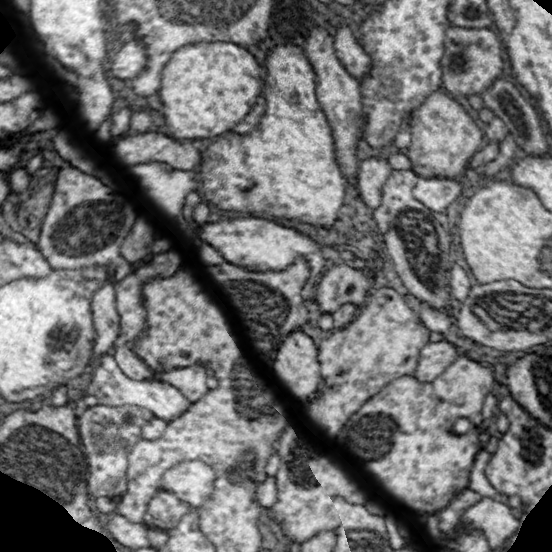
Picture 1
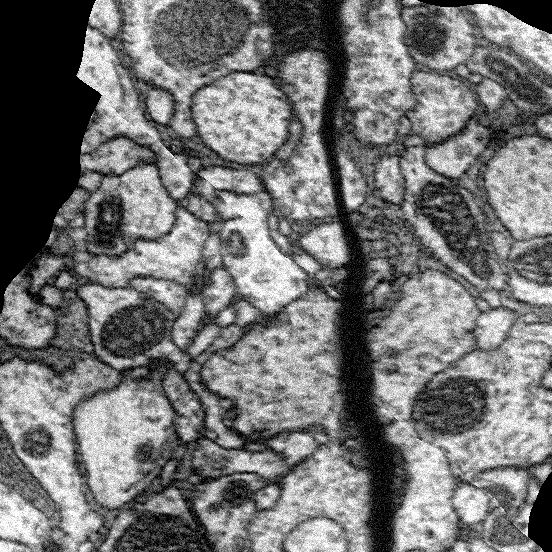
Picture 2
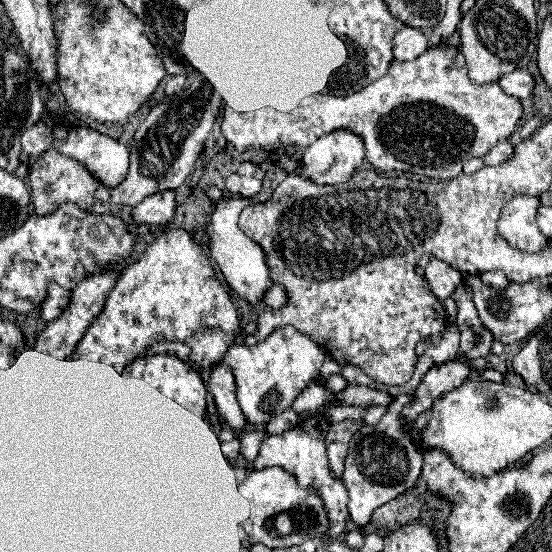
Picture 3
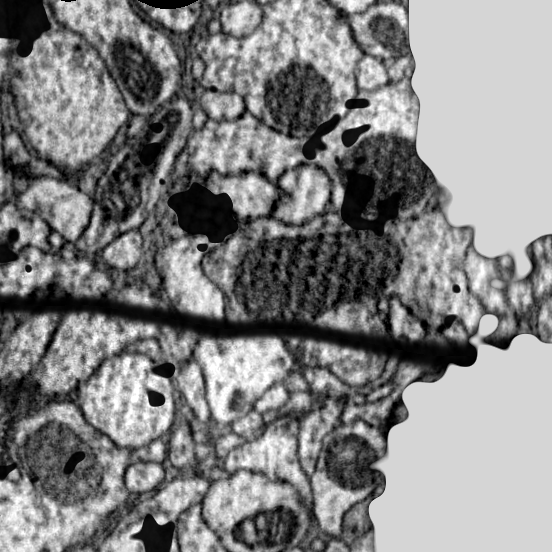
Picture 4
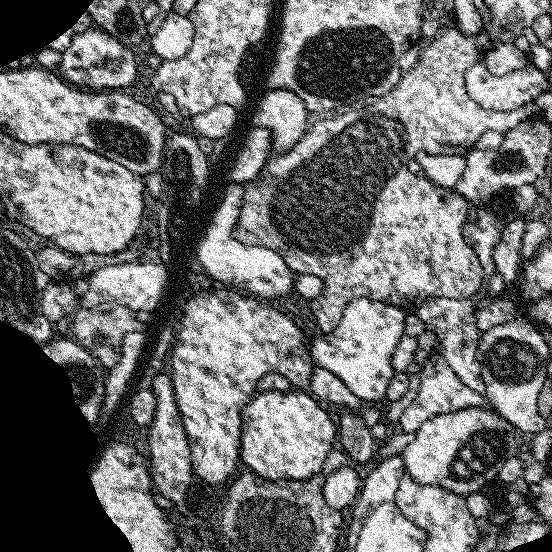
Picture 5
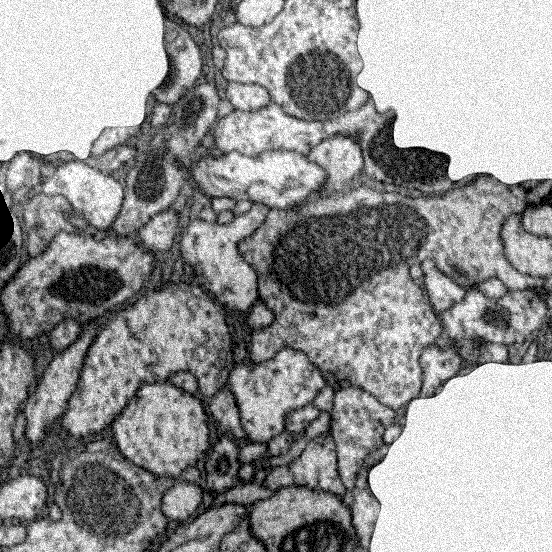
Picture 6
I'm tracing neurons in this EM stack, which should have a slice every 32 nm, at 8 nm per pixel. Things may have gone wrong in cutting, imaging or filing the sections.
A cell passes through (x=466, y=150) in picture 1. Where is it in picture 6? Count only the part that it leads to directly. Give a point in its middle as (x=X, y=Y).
(x=44, y=216)

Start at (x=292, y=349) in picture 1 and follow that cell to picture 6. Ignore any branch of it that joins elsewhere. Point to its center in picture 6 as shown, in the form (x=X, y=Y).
(x=341, y=156)

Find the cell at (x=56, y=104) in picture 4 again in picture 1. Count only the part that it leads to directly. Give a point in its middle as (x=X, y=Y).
(x=507, y=234)

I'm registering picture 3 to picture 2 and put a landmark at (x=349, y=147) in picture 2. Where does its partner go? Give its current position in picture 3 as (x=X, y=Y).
(x=133, y=256)

